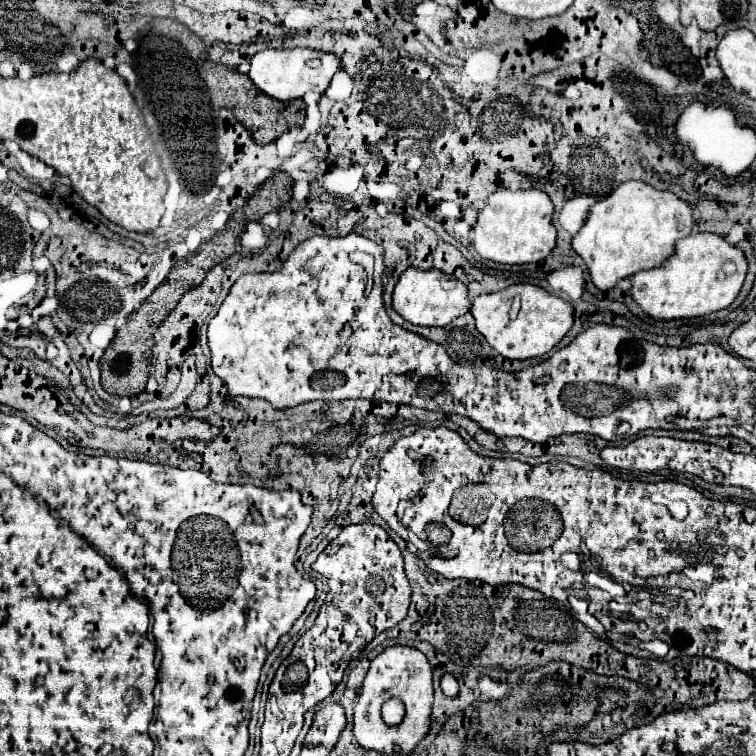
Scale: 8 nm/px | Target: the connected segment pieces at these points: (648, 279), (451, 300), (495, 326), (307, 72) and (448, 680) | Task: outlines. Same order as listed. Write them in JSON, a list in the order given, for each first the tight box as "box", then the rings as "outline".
[{"box":[632,232,748,320],"outline":[[[692,232],[676,242],[674,254],[660,266],[634,274],[632,298],[642,312],[654,320],[694,318],[728,308],[738,296],[748,272],[748,262],[736,246],[718,234]]]},{"box":[392,268,470,326],"outline":[[[408,268],[398,278],[398,284],[392,294],[392,308],[410,324],[416,326],[446,326],[454,318],[464,316],[470,310],[468,290],[458,280],[444,276],[444,272],[436,272],[434,268],[428,272],[416,272],[416,268]]]},{"box":[472,284,574,360],"outline":[[[514,284],[496,294],[478,296],[472,308],[476,330],[508,360],[530,360],[550,352],[574,324],[574,312],[568,302],[532,284]]]},{"box":[248,48,340,102],"outline":[[[290,48],[290,50],[262,50],[250,58],[248,78],[270,98],[288,102],[294,98],[302,98],[306,92],[322,94],[334,76],[340,70],[340,58],[336,54],[318,52],[310,48]]]},{"box":[440,674,458,698],"outline":[[[444,674],[444,678],[440,680],[440,690],[442,690],[444,696],[454,698],[458,694],[458,682],[456,682],[456,678],[452,674]]]}]

